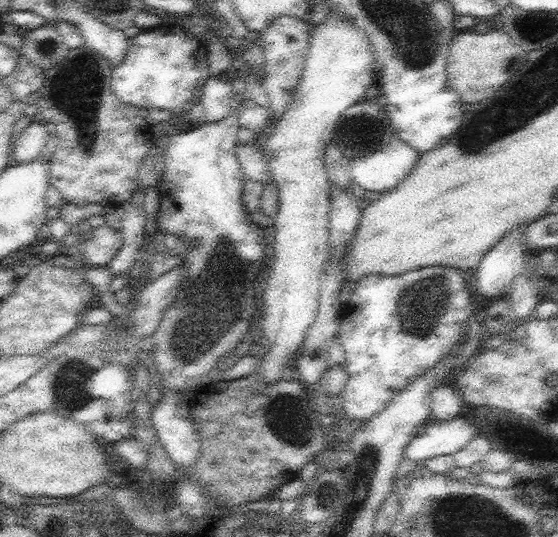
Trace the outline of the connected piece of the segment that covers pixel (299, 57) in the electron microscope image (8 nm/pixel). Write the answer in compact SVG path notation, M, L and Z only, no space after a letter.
M278 16L262 32L261 43L264 48L265 62L261 84L268 94L272 122L279 119L292 103L293 95L302 80L305 59L310 47L311 29L306 19L294 16Z

